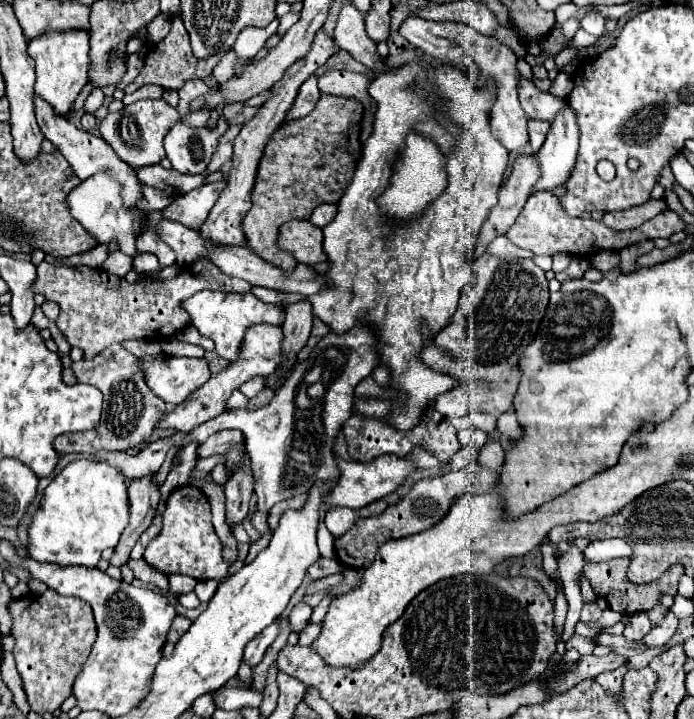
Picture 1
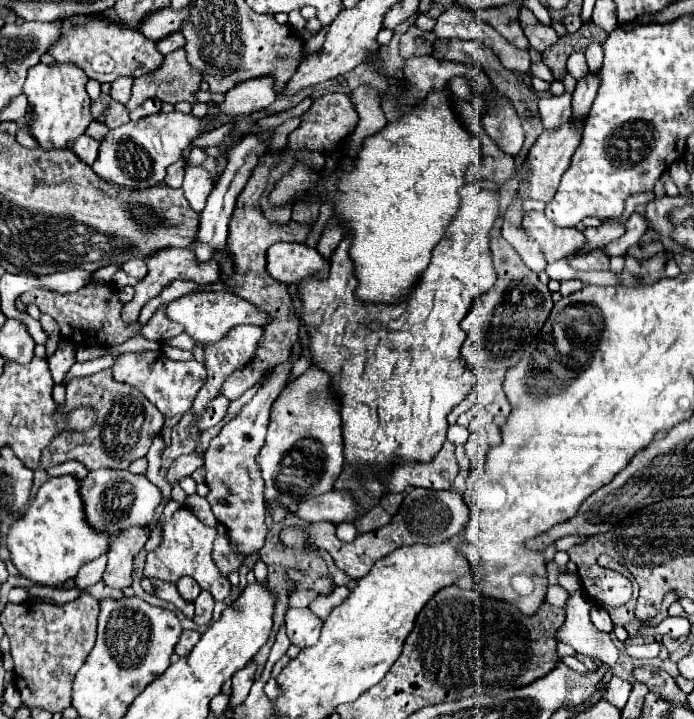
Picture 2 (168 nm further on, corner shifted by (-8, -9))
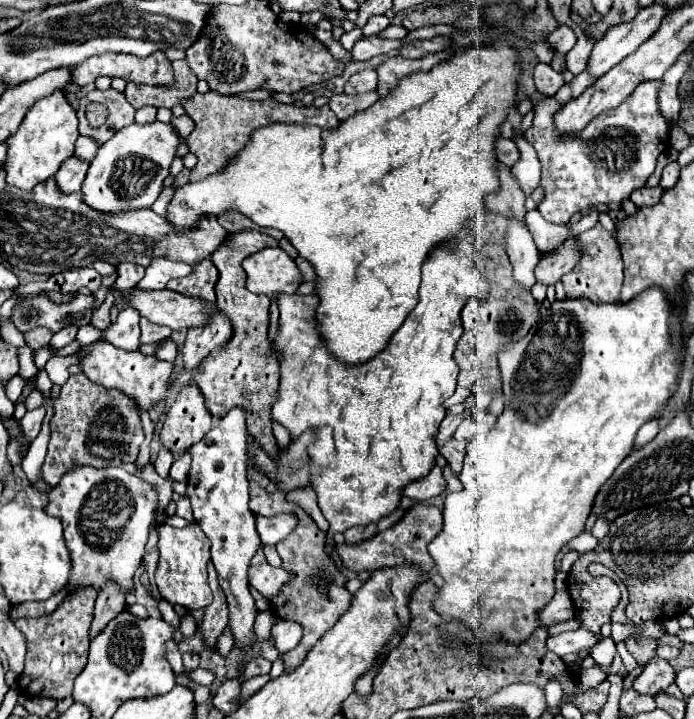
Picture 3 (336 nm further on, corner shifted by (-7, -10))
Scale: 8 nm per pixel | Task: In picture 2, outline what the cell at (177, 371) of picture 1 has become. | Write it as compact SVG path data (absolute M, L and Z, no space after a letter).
M162 350L118 354L110 370L112 370L112 378L116 378L116 382L128 382L130 386L138 388L166 418L186 414L192 406L196 392L202 388L202 384L206 380L204 364L200 364L196 360L174 362L174 360L166 358Z

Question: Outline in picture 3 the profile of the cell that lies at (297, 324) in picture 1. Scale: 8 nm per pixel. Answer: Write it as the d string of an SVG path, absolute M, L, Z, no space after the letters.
M233 407L223 419L217 419L213 429L191 447L193 463L189 471L187 497L193 505L193 517L211 541L211 559L219 573L219 583L229 601L229 627L235 635L235 645L251 645L251 629L255 621L255 603L249 593L247 569L253 555L261 547L255 529L255 513L249 509L249 479L247 479L247 411Z

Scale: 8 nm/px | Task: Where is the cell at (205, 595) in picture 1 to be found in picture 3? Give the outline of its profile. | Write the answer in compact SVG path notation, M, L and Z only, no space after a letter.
M187 613L181 617L181 623L179 623L179 631L187 637L187 635L193 635L197 629L197 619L193 617L193 613Z

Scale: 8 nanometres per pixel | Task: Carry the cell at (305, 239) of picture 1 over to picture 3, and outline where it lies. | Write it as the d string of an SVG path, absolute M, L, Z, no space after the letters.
M269 247L243 261L247 271L247 289L273 297L275 293L295 293L301 285L297 263L281 249Z

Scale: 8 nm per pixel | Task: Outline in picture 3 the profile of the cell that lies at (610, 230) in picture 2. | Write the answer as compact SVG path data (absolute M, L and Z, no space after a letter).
M569 237L561 247L543 255L539 265L535 267L537 281L545 285L557 283L567 271L571 271L579 263L581 253L583 253L583 247L579 247L577 237Z

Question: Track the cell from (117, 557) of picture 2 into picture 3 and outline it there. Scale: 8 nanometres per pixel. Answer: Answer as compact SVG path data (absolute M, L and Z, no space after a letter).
M105 583L95 603L91 637L95 637L99 633L99 627L103 627L103 623L109 623L123 609L125 609L125 591L117 583Z

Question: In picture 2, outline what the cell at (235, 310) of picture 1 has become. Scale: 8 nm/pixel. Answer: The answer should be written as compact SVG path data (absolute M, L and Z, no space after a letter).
M206 290L188 292L188 294L168 302L164 312L166 312L166 318L182 324L184 332L190 334L200 344L218 342L220 338L224 338L228 334L230 328L234 328L238 324L262 326L262 324L268 322L268 316L264 312L256 310L256 306L252 306L250 302L244 302L242 298L238 298L234 294L228 294L228 292L210 292L210 290L208 292Z

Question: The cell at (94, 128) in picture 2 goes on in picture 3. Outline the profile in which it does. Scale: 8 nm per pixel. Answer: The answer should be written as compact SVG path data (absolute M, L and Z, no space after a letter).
M79 137L77 145L75 145L75 157L91 161L97 155L97 149L99 149L99 145L97 145L95 139L91 139L91 137Z

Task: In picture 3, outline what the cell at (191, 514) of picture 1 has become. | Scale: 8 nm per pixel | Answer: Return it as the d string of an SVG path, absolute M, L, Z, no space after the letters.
M167 523L157 527L159 531L159 565L155 571L155 585L163 599L169 603L185 605L191 611L199 611L213 601L211 587L207 583L207 561L209 561L209 543L197 523L177 529Z

